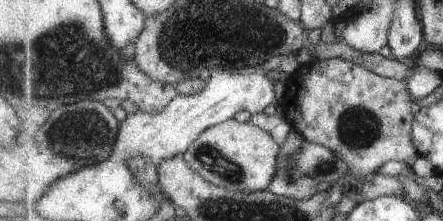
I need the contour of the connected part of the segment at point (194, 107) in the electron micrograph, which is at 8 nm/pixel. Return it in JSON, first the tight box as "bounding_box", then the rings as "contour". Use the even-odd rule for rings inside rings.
{"bounding_box":[111,68,277,167],"contour":[[[216,68],[200,95],[177,95],[177,98],[159,114],[149,114],[137,110],[130,114],[121,123],[119,135],[113,146],[111,159],[123,164],[131,164],[133,158],[141,156],[156,167],[175,158],[177,154],[183,156],[200,134],[212,126],[235,118],[237,112],[257,114],[263,112],[267,106],[275,104],[277,100],[276,79],[269,78],[267,74],[257,69],[249,74],[237,74],[230,68]]]}

